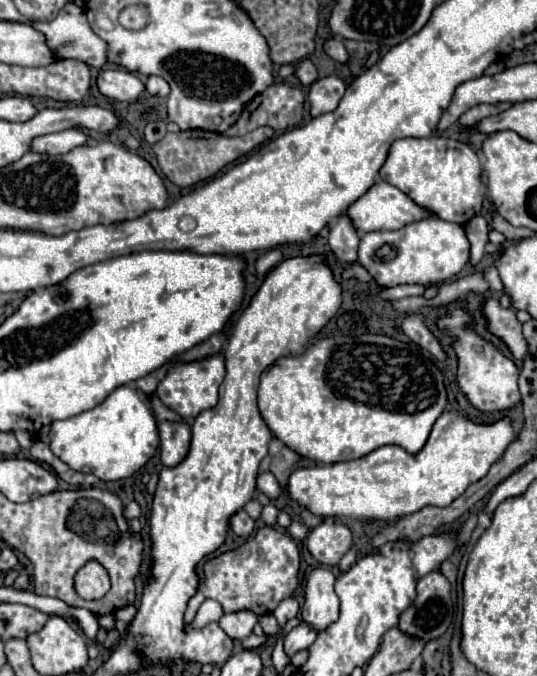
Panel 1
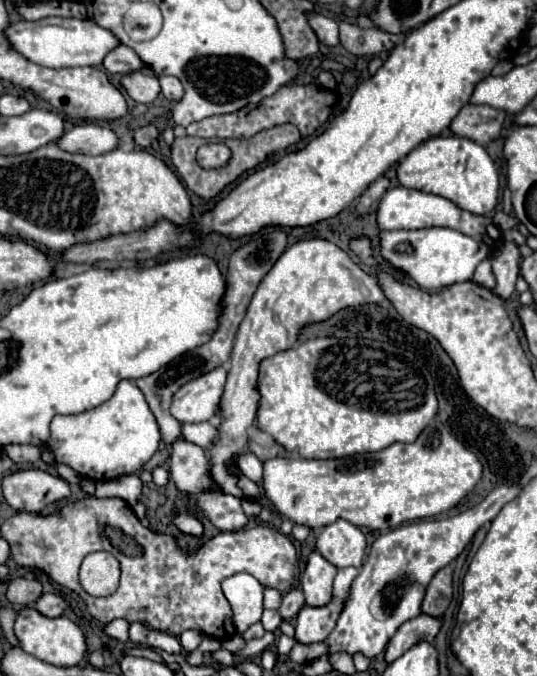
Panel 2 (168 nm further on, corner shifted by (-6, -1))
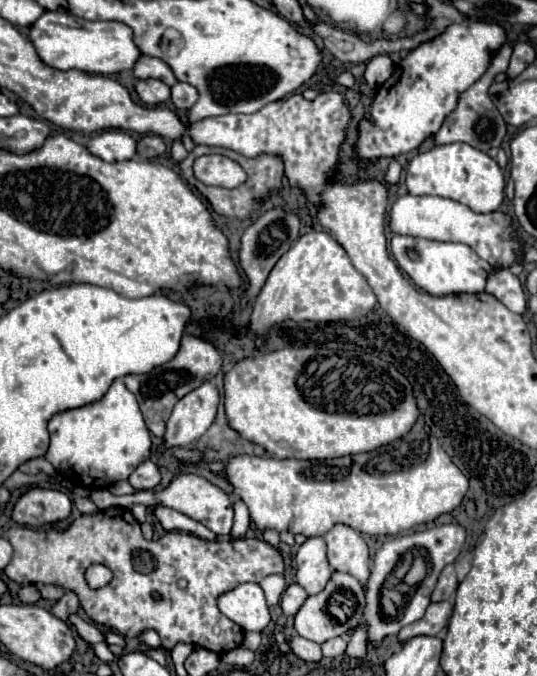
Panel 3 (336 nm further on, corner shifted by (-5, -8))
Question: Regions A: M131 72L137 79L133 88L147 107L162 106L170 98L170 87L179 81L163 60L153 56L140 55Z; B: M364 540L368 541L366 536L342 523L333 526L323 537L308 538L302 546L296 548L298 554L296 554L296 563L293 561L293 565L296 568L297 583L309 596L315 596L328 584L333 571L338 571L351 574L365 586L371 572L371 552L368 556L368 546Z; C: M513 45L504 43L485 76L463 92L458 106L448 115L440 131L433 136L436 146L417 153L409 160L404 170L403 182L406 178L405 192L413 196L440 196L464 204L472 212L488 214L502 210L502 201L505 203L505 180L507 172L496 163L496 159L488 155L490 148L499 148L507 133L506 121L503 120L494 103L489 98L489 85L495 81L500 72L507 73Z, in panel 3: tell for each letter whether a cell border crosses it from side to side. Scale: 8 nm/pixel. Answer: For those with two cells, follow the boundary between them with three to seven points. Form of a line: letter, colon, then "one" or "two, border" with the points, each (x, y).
A: two, border (137, 79), (158, 78), (169, 87)
B: two, border (323, 537), (328, 565), (333, 570)
C: two, border (436, 145), (465, 142), (487, 153)

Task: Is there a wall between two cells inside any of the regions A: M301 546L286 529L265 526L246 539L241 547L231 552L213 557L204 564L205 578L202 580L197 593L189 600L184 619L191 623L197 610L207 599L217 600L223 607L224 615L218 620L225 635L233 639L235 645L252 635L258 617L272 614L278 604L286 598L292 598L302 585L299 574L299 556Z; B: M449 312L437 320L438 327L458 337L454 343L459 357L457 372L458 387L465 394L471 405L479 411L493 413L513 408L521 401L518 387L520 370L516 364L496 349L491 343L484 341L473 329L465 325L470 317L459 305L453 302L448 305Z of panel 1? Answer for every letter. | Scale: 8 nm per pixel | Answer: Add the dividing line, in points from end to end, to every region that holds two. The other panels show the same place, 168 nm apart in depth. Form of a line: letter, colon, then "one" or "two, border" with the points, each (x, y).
A: two, border (224, 614), (243, 608), (252, 611), (258, 616)
B: one

